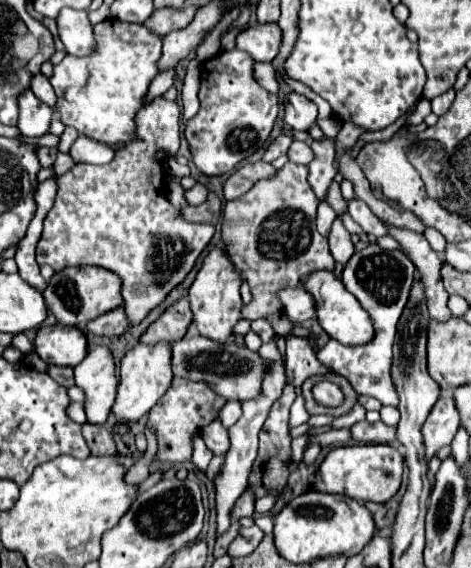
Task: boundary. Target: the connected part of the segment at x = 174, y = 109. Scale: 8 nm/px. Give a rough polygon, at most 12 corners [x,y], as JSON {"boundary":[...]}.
{"boundary":[[154,99],[106,165],[58,177],[38,265],[122,279],[128,329],[192,271],[214,225],[160,187],[180,147]]}

